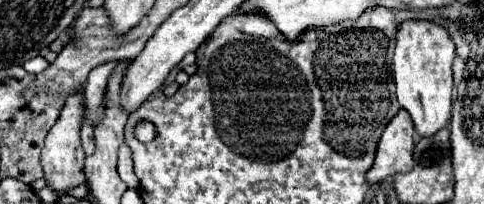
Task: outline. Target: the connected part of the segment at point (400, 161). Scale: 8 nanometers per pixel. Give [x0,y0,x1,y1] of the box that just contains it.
[367,109,413,183]

